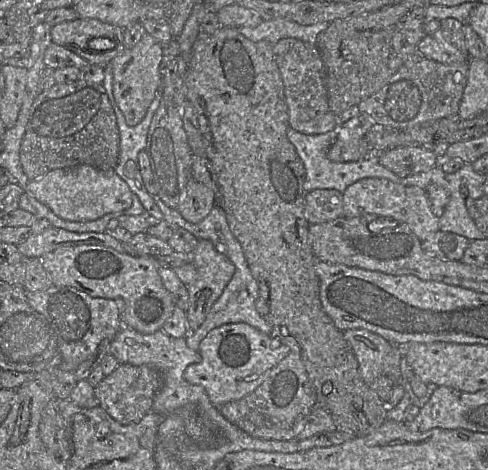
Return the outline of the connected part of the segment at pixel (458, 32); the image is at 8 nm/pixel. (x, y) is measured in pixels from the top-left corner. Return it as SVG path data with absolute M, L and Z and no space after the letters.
M454 18L442 20L435 32L426 34L421 39L417 52L442 64L468 62L463 23Z

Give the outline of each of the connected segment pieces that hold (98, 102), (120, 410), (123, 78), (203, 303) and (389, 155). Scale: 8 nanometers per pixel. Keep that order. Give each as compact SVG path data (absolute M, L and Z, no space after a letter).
M77 80L56 83L36 96L20 147L20 163L29 181L54 169L79 165L114 170L119 150L116 114L103 85Z
M118 364L111 374L105 376L94 387L94 393L99 407L119 424L128 425L139 422L146 414L152 411L154 397L162 385L161 373L151 366Z
M145 34L133 48L125 49L123 53L114 58L110 65L114 76L115 101L123 113L126 123L131 127L137 126L144 119L161 87L163 50L164 46L157 39Z
M199 240L191 254L191 263L196 268L197 277L192 283L185 285L189 296L189 306L185 311L188 333L198 329L204 322L235 272L230 259L218 252L209 240Z
M420 144L386 150L379 154L378 160L382 166L402 178L427 172L437 165L434 146Z

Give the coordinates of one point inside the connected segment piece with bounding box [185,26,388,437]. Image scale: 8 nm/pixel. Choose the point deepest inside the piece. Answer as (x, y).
(234, 84)

